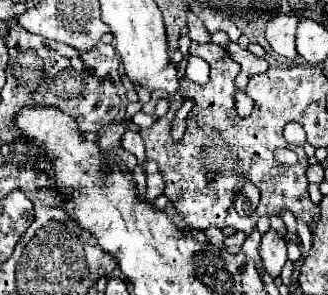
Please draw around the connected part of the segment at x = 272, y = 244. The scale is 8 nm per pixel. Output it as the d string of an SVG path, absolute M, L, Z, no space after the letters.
M268 228L266 234L262 234L262 242L258 248L264 268L270 276L278 276L282 266L286 264L288 256L286 256L286 240L272 228Z

